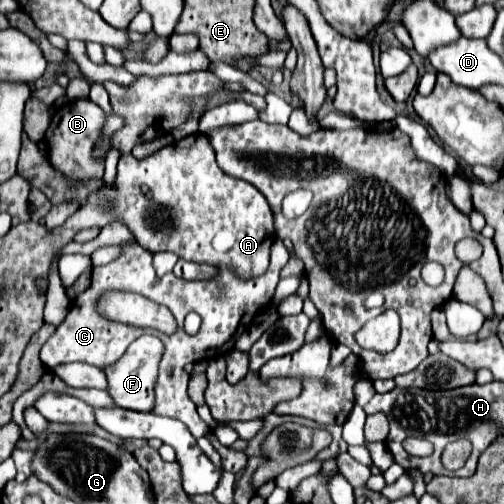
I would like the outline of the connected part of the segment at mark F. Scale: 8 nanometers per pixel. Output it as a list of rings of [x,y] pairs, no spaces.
[[[142,335],[136,339],[126,353],[110,367],[104,367],[104,375],[108,377],[108,395],[114,399],[118,407],[132,409],[132,411],[150,411],[155,401],[154,384],[158,375],[158,365],[164,346],[154,335]]]

